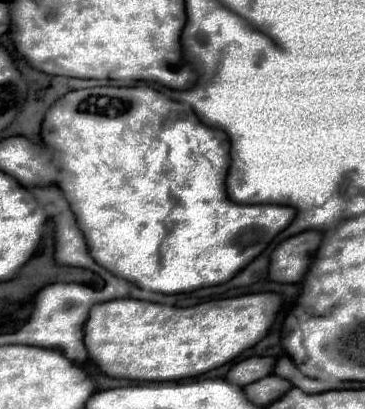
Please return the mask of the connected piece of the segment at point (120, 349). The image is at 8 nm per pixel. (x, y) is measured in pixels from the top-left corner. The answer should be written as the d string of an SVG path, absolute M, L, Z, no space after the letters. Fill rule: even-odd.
M271 292L205 300L189 308L133 298L109 300L91 308L83 342L89 360L105 376L141 382L185 380L219 368L255 346L269 332L279 308L281 296Z

